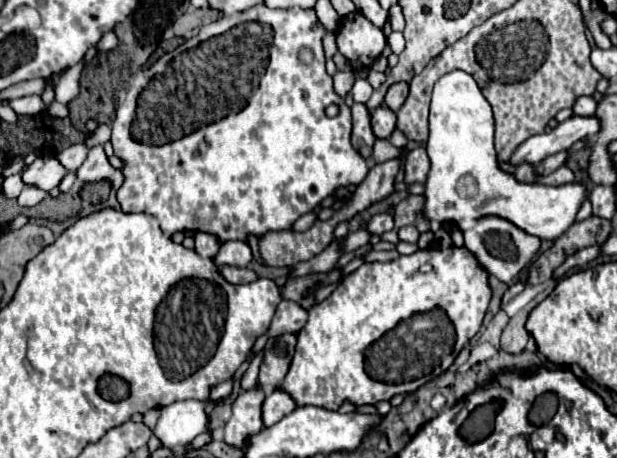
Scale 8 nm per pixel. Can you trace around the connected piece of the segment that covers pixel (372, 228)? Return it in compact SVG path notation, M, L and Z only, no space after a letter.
M377 214L377 216L373 216L371 218L371 222L369 222L369 226L367 226L367 230L371 232L371 234L383 234L383 232L387 232L387 230L393 230L393 218L391 218L391 214Z

